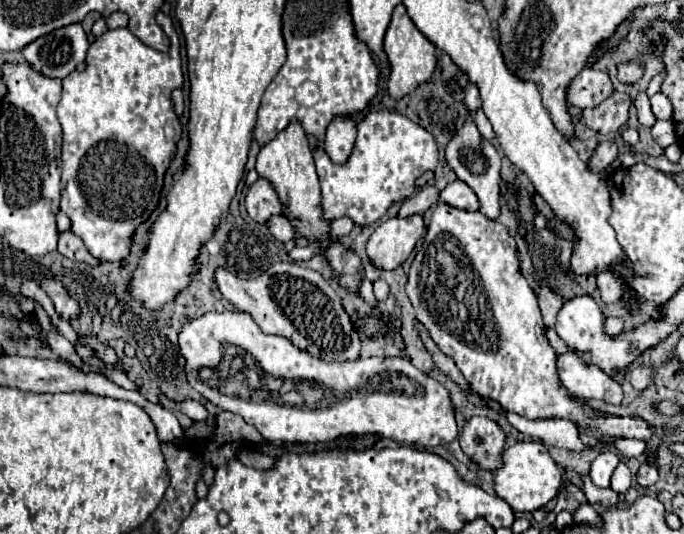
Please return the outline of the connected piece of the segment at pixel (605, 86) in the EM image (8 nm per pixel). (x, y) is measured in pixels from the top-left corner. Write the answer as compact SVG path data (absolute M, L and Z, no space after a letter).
M585 67L567 87L567 103L579 109L595 107L613 93L613 85L603 71Z

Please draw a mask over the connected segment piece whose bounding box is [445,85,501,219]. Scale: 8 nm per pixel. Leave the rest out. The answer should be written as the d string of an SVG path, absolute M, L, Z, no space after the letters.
M473 85L467 89L465 105L467 105L467 119L465 119L463 127L447 143L447 147L445 147L445 161L455 171L455 175L461 181L465 181L477 193L477 197L481 201L481 209L479 211L487 219L497 219L497 215L499 215L499 199L501 199L501 195L499 195L499 185L501 185L501 175L499 175L501 157L495 151L495 147L487 139L481 137L481 133L479 133L479 129L475 125L473 113L481 109L481 97L479 97L479 91Z

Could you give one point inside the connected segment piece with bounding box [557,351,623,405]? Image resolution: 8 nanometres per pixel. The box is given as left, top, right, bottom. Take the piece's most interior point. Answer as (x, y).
(584, 381)

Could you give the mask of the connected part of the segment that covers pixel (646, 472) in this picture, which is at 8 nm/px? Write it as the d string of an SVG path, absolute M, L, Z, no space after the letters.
M643 463L637 471L637 479L639 479L639 485L643 485L643 487L655 483L657 481L657 467L653 467L649 463Z

